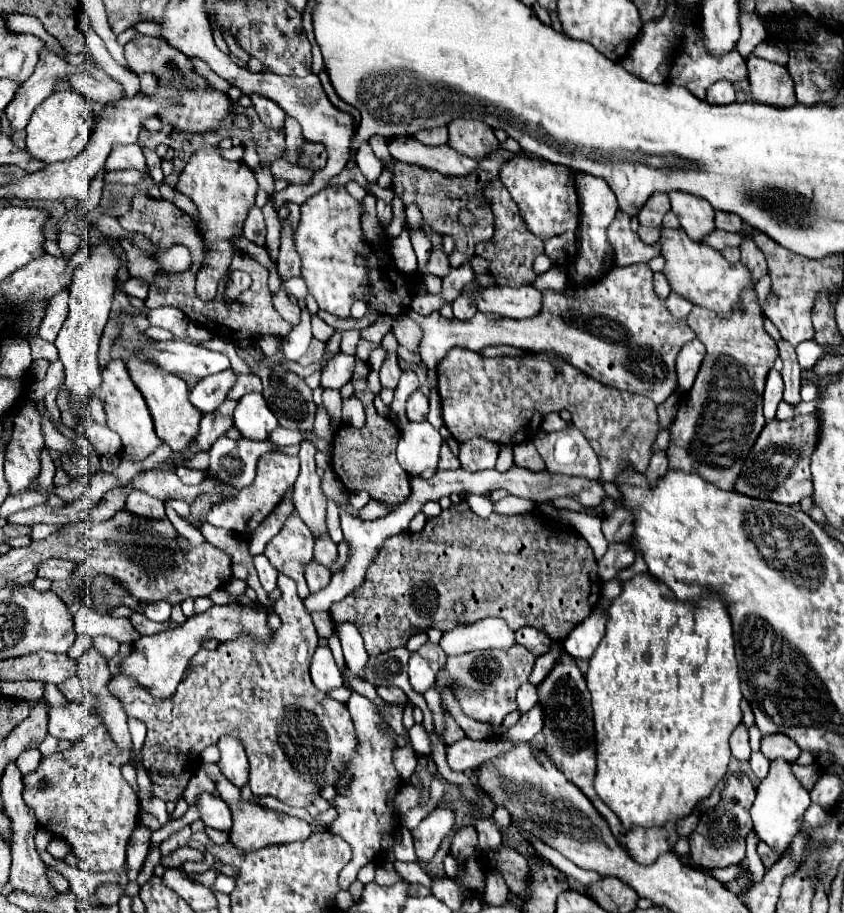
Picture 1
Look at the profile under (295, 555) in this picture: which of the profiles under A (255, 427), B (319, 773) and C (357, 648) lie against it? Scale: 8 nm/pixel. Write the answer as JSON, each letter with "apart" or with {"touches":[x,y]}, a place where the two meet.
{"A":"apart","B":{"touches":[295,583]},"C":"apart"}

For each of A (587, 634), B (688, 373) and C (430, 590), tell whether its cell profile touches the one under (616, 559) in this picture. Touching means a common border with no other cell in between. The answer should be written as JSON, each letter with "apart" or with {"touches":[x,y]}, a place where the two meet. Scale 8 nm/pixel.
{"A":"apart","B":"apart","C":{"touches":[597,571]}}

